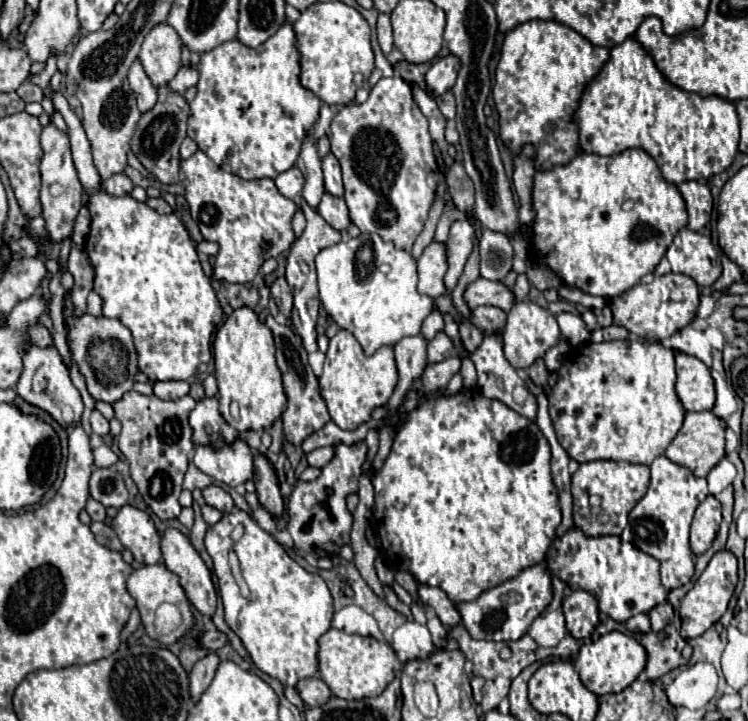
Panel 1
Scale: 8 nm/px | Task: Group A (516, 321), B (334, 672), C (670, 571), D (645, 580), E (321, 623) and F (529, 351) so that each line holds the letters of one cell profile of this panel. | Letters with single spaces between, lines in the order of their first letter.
A F
B
C
D
E

